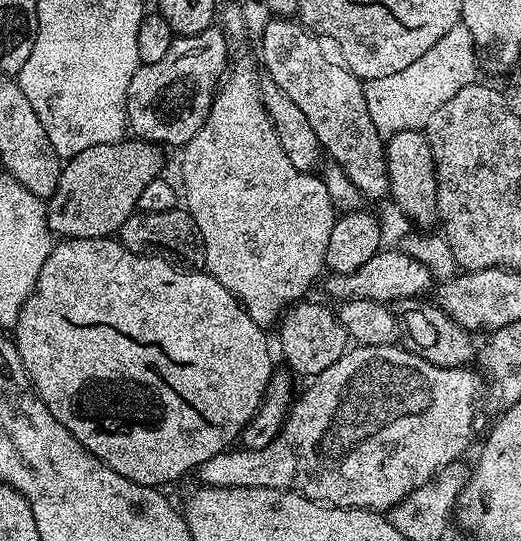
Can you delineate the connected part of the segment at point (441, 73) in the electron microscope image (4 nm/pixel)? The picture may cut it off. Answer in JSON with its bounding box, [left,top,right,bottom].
[365,23,478,139]

